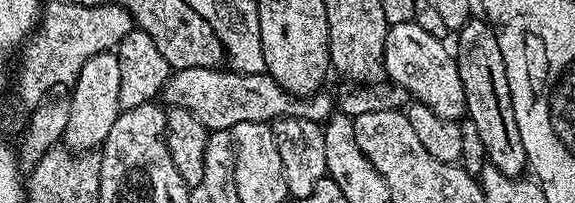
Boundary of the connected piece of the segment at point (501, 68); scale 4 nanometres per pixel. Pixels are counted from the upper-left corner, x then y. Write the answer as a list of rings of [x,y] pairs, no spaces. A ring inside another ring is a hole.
[[[471,17],[456,32],[455,39],[455,58],[465,90],[467,119],[473,122],[473,131],[489,158],[486,159],[488,166],[510,177],[520,176],[527,167],[527,153],[523,149],[519,124],[515,121],[515,105],[511,105],[507,65],[503,65],[503,49],[499,49],[497,32],[484,18]]]

